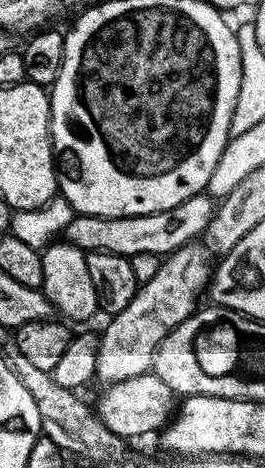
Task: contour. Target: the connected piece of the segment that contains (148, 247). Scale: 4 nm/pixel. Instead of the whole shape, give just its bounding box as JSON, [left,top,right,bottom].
[64,193,215,258]

